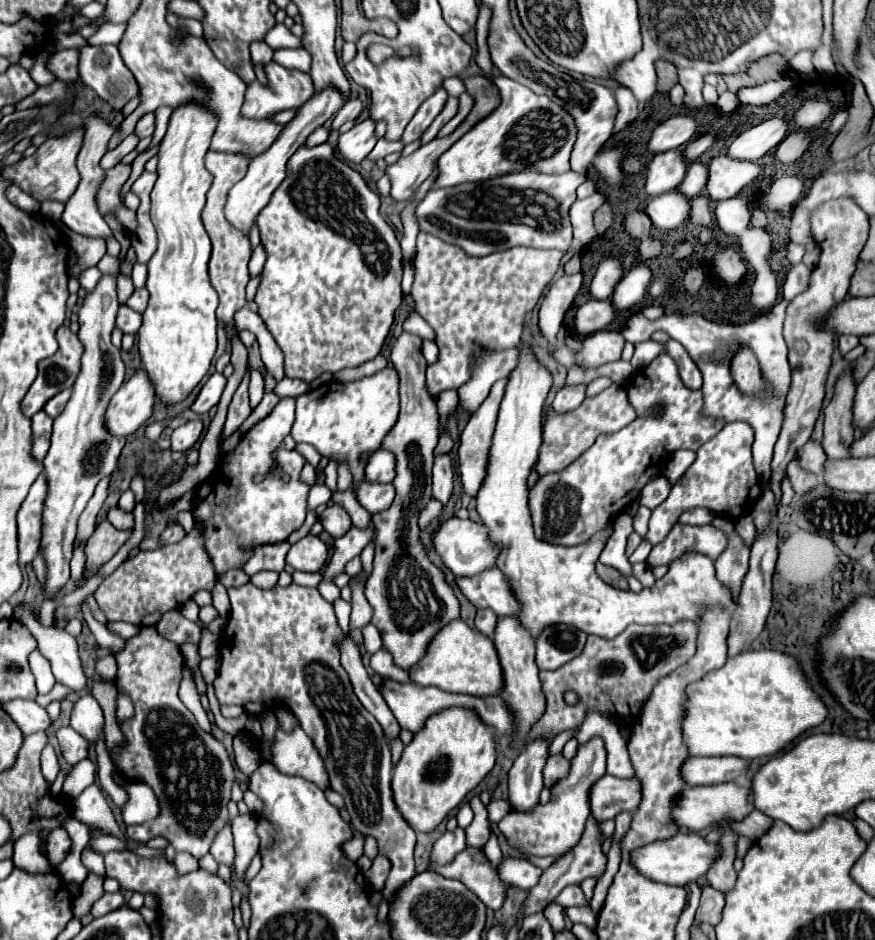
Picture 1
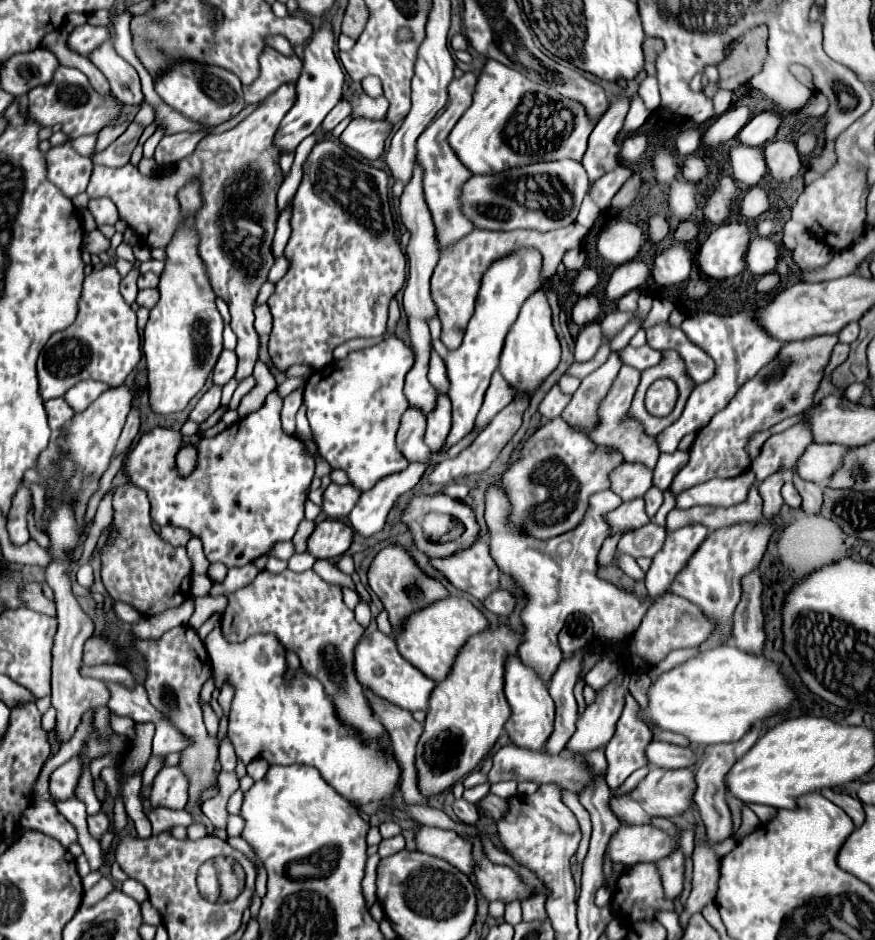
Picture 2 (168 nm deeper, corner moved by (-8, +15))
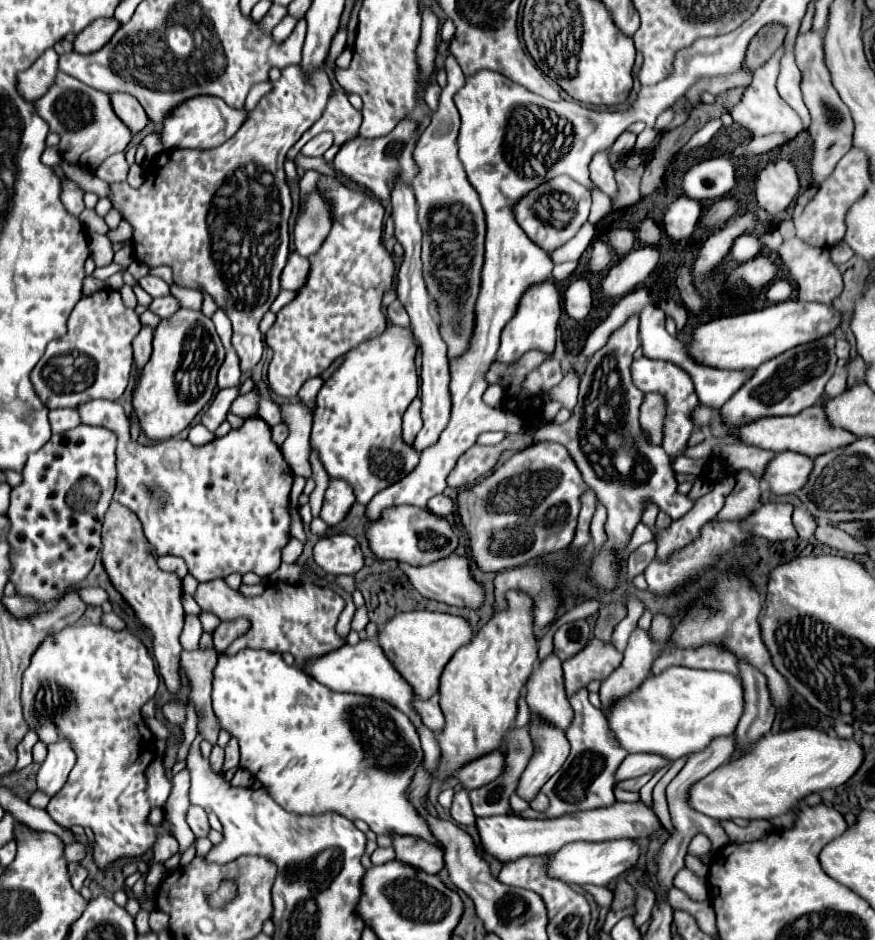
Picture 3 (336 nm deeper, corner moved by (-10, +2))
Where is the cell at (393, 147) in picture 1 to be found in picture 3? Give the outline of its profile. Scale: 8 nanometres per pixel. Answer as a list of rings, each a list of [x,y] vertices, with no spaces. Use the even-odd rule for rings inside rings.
[[[343,91],[339,93],[333,93],[329,97],[329,103],[323,111],[323,115],[315,121],[315,125],[311,129],[307,129],[303,133],[303,137],[289,149],[287,157],[289,159],[295,159],[295,155],[301,151],[301,147],[313,139],[315,135],[323,133],[323,131],[331,131],[333,133],[333,141],[335,145],[343,145],[345,141],[353,139],[357,133],[359,133],[359,127],[361,127],[361,113],[359,109],[355,109]]]

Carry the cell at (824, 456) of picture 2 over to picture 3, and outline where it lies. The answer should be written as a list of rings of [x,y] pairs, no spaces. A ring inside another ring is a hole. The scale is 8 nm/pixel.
[[[783,451],[783,453],[777,453],[767,463],[767,469],[765,469],[761,481],[767,483],[769,491],[773,491],[777,495],[797,493],[797,489],[801,489],[801,485],[805,485],[807,477],[809,477],[809,469],[813,469],[811,465],[813,465],[811,457],[805,457],[805,455],[793,453],[793,451]]]

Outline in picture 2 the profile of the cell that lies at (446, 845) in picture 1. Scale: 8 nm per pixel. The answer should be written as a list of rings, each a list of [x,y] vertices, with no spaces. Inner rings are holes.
[[[463,798],[461,800],[455,800],[453,812],[457,814],[459,822],[463,822],[463,824],[477,824],[477,820],[479,820],[477,808],[473,804],[469,804],[467,800],[463,800]]]

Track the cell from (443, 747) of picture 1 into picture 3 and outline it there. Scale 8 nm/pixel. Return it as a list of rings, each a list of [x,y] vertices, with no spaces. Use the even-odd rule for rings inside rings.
[[[511,589],[505,593],[505,601],[505,609],[493,613],[443,669],[439,695],[447,723],[439,737],[441,765],[437,779],[447,779],[449,769],[457,769],[461,761],[497,749],[517,717],[519,693],[537,661],[537,637],[533,633],[533,599],[525,591]]]

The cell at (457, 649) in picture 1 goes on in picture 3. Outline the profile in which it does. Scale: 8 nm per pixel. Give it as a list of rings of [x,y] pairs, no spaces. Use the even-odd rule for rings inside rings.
[[[409,611],[395,615],[383,627],[379,627],[377,643],[401,677],[411,685],[413,695],[417,699],[429,699],[439,689],[439,677],[447,661],[461,645],[469,643],[471,637],[473,629],[463,617],[433,611]]]

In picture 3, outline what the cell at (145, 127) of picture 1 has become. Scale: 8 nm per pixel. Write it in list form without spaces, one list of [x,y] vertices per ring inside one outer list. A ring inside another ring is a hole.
[[[117,153],[99,165],[97,177],[107,183],[121,183],[127,179],[127,171],[129,171],[129,165],[125,161],[125,153]]]

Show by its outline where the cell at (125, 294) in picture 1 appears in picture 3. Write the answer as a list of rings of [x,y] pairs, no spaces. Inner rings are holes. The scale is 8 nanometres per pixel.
[[[111,263],[111,265],[107,265],[107,267],[97,267],[95,271],[93,271],[93,277],[95,279],[101,279],[101,281],[105,281],[107,277],[111,277],[113,273],[117,273],[117,271],[121,271],[123,267],[121,265],[117,265],[117,263]]]

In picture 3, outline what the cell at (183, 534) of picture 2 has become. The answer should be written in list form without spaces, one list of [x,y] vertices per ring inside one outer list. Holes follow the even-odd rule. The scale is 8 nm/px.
[[[157,557],[157,563],[163,571],[167,573],[175,573],[179,579],[183,579],[187,575],[187,569],[185,569],[185,563],[179,561],[179,557]]]

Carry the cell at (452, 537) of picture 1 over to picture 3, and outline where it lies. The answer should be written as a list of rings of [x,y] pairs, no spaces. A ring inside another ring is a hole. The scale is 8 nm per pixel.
[[[409,505],[387,507],[377,521],[367,525],[365,537],[367,537],[369,549],[379,559],[395,559],[395,561],[409,563],[409,565],[421,565],[421,563],[437,561],[437,559],[447,557],[451,551],[457,549],[457,535],[453,531],[451,523],[447,523],[443,517],[437,517],[435,513],[429,513],[429,509],[417,509],[417,507],[409,507]],[[429,535],[445,537],[447,545],[441,547],[441,549],[429,549],[429,551],[419,549],[419,541],[429,537]]]

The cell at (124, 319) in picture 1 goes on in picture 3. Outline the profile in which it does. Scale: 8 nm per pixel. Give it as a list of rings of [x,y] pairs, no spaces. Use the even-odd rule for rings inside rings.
[[[173,295],[157,297],[157,299],[153,299],[153,303],[149,305],[149,309],[151,309],[153,313],[157,313],[161,319],[171,317],[179,307],[181,307],[181,305],[179,305],[179,301],[177,301]]]

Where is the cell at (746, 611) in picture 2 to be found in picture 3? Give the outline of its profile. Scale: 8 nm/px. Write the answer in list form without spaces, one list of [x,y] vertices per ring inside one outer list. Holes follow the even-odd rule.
[[[745,661],[739,663],[741,669],[741,679],[743,679],[743,701],[745,701],[745,711],[741,715],[741,721],[737,725],[737,745],[735,749],[743,749],[745,745],[757,741],[763,737],[775,719],[775,709],[769,701],[769,689],[765,687],[765,677]]]

